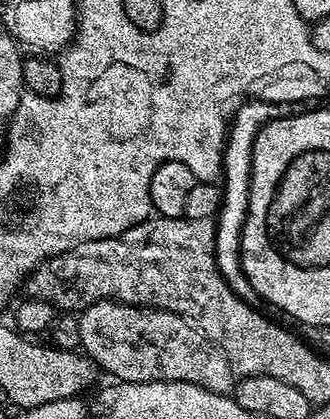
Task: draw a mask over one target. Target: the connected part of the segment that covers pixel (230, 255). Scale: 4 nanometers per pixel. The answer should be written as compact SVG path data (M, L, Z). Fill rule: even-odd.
M251 99L236 110L229 125L227 143L223 150L223 208L219 210L215 226L215 258L219 269L243 269L243 258L239 256L239 240L243 237L243 225L247 222L247 199L251 195L251 152L255 150L257 135L270 121L283 117L295 117L308 112L308 102L267 102Z

